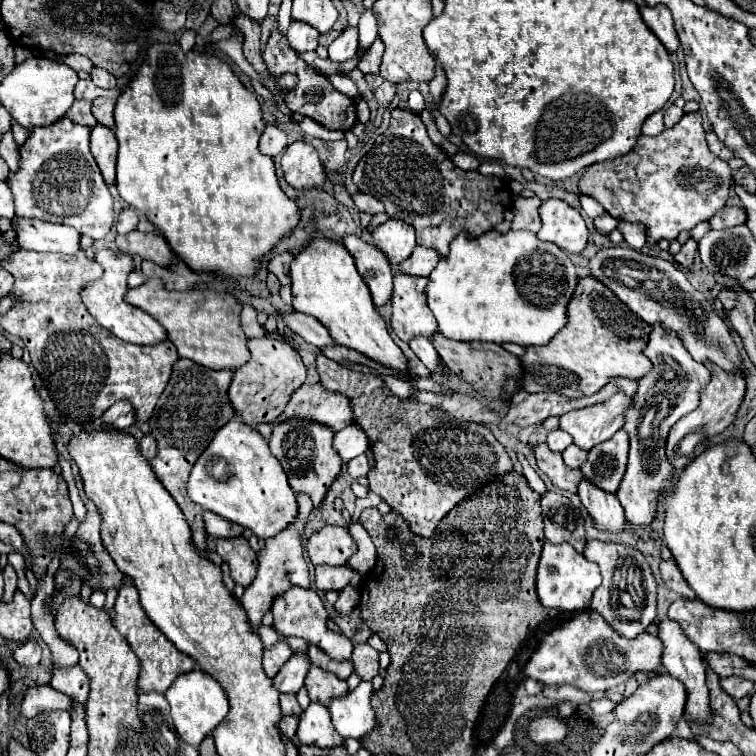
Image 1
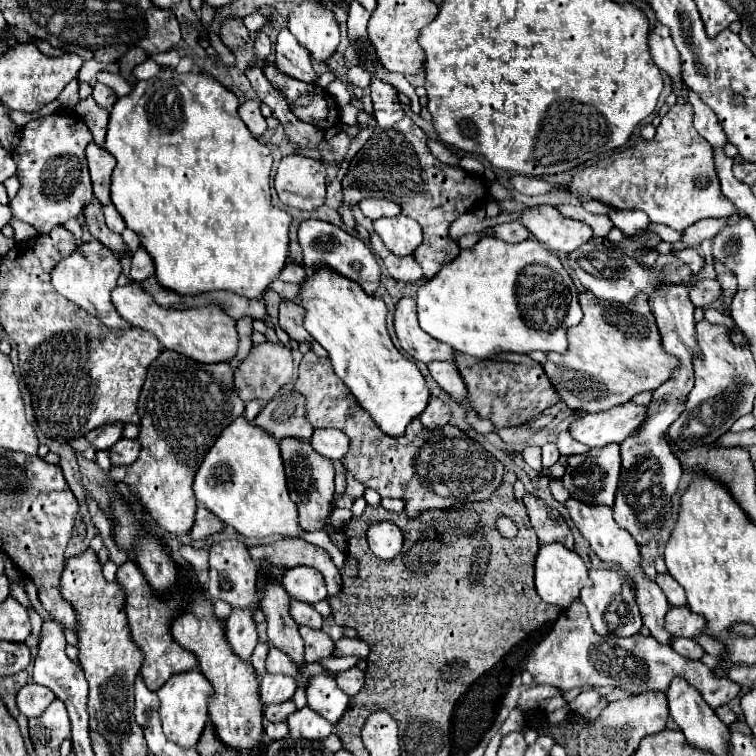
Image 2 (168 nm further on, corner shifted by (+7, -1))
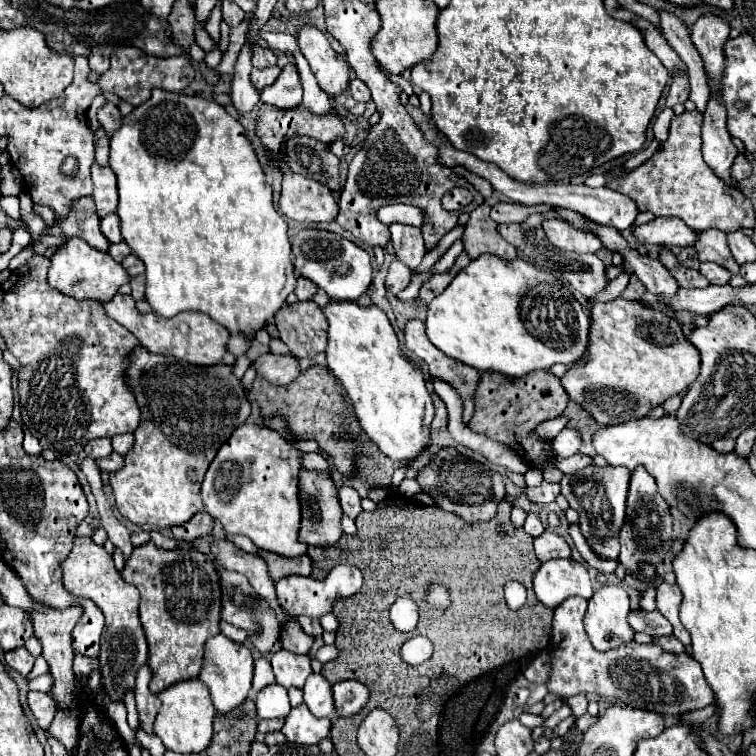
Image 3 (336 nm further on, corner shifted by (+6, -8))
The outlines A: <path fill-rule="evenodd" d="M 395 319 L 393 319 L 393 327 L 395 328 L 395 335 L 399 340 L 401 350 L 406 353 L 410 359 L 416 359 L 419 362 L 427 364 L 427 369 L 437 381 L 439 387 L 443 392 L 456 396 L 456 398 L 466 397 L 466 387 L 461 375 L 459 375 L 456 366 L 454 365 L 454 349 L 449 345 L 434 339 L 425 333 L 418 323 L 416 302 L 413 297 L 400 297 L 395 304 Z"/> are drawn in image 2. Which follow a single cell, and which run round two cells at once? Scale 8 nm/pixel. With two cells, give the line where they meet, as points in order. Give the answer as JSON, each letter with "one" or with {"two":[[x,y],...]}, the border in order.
{"A":{"two":[[453,362],[430,360],[425,363]]}}

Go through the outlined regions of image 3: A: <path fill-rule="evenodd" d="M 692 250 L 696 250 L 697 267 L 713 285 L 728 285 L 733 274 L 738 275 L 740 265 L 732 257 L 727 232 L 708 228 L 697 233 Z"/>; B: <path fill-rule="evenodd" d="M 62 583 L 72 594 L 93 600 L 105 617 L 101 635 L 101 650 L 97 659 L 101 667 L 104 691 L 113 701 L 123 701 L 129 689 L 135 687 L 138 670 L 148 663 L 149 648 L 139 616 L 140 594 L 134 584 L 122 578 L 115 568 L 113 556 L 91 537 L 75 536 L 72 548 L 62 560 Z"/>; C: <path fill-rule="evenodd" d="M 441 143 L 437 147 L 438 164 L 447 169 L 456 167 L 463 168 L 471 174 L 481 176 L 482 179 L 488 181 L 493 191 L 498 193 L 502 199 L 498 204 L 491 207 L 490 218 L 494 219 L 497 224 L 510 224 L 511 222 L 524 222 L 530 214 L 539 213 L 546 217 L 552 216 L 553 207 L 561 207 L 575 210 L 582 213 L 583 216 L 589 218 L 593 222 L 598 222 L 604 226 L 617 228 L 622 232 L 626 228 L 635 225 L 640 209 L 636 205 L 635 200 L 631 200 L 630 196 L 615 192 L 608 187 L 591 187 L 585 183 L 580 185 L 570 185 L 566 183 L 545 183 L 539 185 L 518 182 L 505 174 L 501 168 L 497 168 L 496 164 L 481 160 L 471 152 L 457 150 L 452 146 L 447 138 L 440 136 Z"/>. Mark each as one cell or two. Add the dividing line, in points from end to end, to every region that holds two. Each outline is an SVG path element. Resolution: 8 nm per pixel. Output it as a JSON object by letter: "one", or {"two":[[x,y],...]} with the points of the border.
{"A":{"two":[[698,262],[701,260],[711,260],[725,267],[732,274]]},"B":"one","C":{"two":[[504,199],[523,204],[549,204],[552,207]]}}

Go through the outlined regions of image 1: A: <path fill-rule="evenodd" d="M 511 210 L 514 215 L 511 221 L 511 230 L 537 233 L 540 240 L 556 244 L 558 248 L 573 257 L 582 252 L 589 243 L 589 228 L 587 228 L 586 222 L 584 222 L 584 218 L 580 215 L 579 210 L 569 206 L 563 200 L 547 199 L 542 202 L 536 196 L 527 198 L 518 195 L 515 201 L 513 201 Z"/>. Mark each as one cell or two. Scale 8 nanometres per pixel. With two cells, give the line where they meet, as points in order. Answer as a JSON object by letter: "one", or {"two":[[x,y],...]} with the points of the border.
{"A":{"two":[[542,202],[538,207],[540,226],[536,232]]}}

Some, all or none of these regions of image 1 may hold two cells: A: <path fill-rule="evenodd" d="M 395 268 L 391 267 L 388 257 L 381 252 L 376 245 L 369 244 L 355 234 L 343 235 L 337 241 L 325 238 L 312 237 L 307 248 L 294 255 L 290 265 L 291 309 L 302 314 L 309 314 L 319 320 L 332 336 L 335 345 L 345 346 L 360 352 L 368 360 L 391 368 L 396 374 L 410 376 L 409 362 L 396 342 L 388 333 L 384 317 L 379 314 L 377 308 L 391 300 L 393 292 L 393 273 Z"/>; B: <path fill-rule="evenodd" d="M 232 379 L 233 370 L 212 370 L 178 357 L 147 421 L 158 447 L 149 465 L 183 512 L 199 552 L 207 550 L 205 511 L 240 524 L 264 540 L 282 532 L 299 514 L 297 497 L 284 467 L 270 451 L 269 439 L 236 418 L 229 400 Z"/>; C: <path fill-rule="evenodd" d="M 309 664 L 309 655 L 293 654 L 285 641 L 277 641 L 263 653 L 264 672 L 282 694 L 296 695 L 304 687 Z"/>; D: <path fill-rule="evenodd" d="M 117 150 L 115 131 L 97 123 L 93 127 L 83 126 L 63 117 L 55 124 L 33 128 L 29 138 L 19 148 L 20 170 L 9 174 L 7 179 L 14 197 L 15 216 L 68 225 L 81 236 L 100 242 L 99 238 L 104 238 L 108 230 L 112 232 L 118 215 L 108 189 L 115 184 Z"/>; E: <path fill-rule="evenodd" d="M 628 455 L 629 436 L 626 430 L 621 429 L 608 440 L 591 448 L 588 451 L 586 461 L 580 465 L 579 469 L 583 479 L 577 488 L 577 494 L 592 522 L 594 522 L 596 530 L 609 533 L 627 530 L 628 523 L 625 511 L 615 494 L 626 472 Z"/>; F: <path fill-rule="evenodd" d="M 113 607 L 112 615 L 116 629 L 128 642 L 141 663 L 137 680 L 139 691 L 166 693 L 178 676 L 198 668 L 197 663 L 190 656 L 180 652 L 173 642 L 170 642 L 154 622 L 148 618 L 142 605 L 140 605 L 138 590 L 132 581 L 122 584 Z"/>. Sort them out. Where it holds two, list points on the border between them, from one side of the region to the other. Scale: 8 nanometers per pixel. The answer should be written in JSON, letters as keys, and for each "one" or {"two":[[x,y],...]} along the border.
{"A":{"two":[[338,239],[352,258],[357,272],[368,288],[376,309]]},"B":{"two":[[235,418],[228,421],[213,436],[189,473],[187,494],[205,510]]},"C":{"two":[[293,654],[279,668],[273,678]]},"D":{"two":[[92,127],[89,136],[89,150],[107,186]]},"E":{"two":[[582,479],[587,479],[594,486],[614,494]]},"F":"one"}

